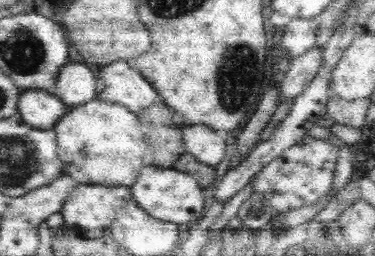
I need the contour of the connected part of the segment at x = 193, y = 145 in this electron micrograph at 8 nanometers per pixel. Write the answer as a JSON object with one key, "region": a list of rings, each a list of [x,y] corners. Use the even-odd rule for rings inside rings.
{"region":[[[194,124],[181,128],[182,141],[189,151],[203,165],[216,167],[225,156],[225,148],[230,138],[227,131],[211,129],[209,125]]]}

